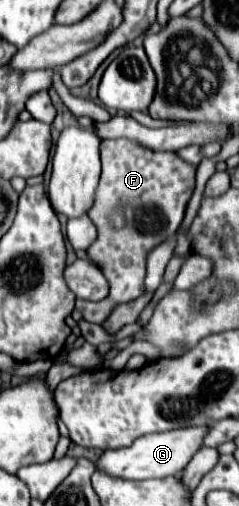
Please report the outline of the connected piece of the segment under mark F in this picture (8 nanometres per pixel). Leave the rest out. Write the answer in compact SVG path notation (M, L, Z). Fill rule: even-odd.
M127 138L101 140L99 156L103 166L101 180L95 192L95 204L87 214L93 224L97 224L99 238L87 252L99 264L111 286L111 292L103 302L77 300L75 304L83 318L95 324L101 324L111 314L113 306L121 302L133 302L135 298L145 294L147 256L155 246L173 238L179 230L187 202L195 188L197 170L197 166L179 158L177 152L151 150ZM117 208L123 208L125 212L123 228L113 228L113 224L109 224L109 218Z

